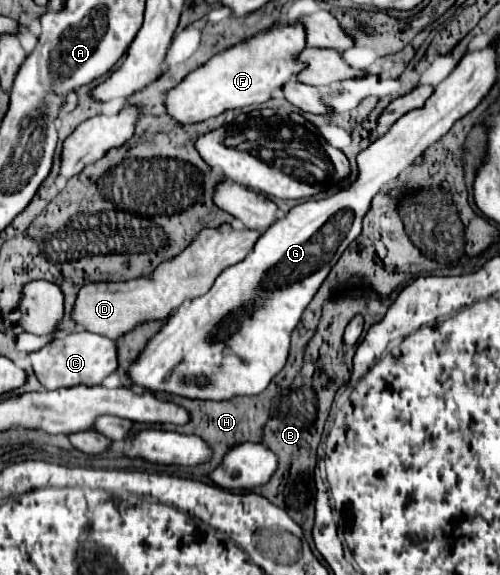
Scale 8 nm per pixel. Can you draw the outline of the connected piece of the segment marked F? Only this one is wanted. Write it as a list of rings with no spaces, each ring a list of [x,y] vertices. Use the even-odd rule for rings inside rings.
[[[280,20],[250,42],[236,44],[216,54],[206,64],[190,72],[178,86],[170,88],[164,98],[166,112],[178,124],[196,124],[220,116],[226,110],[264,104],[272,98],[274,90],[292,80],[296,72],[304,68],[304,64],[296,60],[298,52],[304,48],[304,28],[300,28],[300,24],[286,24],[286,20]]]

